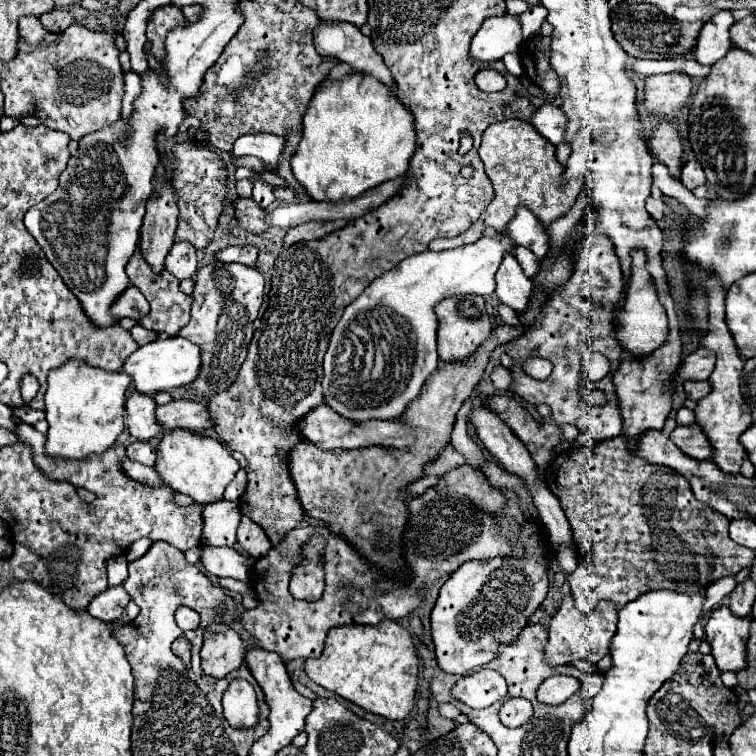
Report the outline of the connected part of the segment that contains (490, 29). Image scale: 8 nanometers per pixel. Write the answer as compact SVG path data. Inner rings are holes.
M490 16L472 38L472 56L482 62L502 60L508 52L518 52L522 44L522 26L518 16Z

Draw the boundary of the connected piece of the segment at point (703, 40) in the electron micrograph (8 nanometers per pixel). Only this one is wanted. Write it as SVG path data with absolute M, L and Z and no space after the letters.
M726 10L718 12L710 24L704 24L698 46L694 50L694 60L702 66L716 64L730 50L730 26L734 24L734 16Z

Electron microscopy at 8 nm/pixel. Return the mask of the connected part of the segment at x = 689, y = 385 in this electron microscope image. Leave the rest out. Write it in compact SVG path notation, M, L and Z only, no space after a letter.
M686 380L684 392L690 400L702 400L710 394L710 382L708 380Z

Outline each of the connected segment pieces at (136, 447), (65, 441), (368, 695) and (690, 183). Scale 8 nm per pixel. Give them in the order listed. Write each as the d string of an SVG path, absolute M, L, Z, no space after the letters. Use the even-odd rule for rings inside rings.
M130 442L126 446L126 454L130 460L140 462L144 466L154 466L156 462L156 448L150 442Z
M66 360L66 364L52 368L48 374L44 410L50 424L46 434L46 454L54 458L62 456L68 460L82 460L110 448L124 430L124 402L130 382L130 376L122 370L108 372L88 366L84 360Z
M382 620L376 626L332 628L322 656L308 658L304 670L306 676L322 688L388 720L406 718L414 706L418 658L410 634L394 620Z
M688 160L682 168L682 174L680 174L680 182L688 188L688 190L694 190L698 186L702 186L706 182L706 176L704 176L704 170L702 166L698 164L698 160Z

